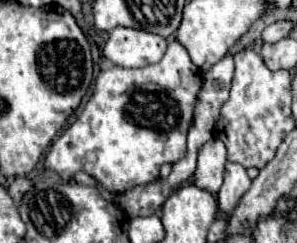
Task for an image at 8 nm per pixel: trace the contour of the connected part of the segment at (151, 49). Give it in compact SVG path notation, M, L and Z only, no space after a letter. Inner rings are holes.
M117 26L109 32L103 46L103 54L117 66L123 68L143 68L155 64L163 58L167 40L137 28Z

